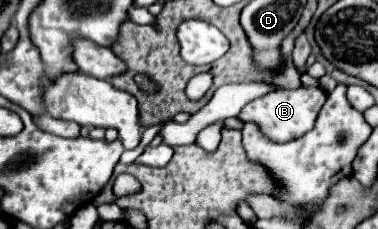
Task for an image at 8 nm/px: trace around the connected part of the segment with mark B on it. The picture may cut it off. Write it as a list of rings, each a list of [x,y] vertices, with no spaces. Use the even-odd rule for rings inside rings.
[[[300,87],[300,89],[292,89],[292,91],[272,91],[264,97],[258,97],[256,101],[250,101],[240,111],[238,117],[244,123],[252,121],[270,141],[286,143],[286,141],[302,137],[304,133],[308,133],[314,127],[314,121],[320,113],[324,101],[326,101],[326,93],[320,87]]]

